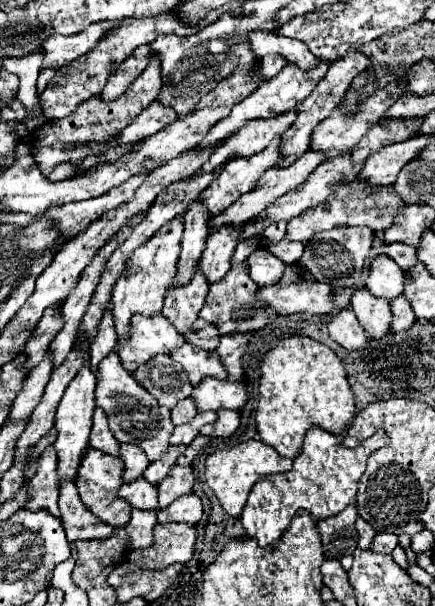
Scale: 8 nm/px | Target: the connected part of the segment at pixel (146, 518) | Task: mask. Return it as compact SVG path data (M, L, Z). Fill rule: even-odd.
M133 508L131 520L125 526L131 548L149 548L153 544L153 528L157 524L155 510L137 510Z

